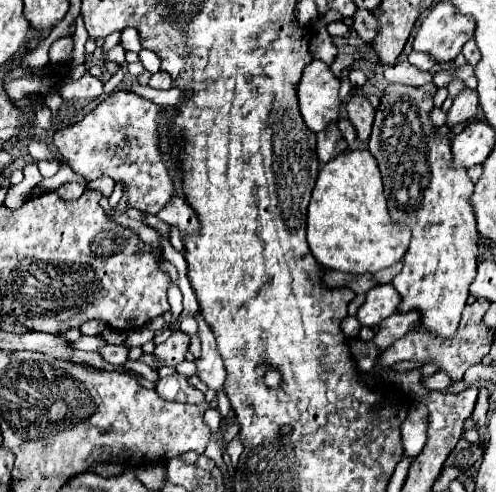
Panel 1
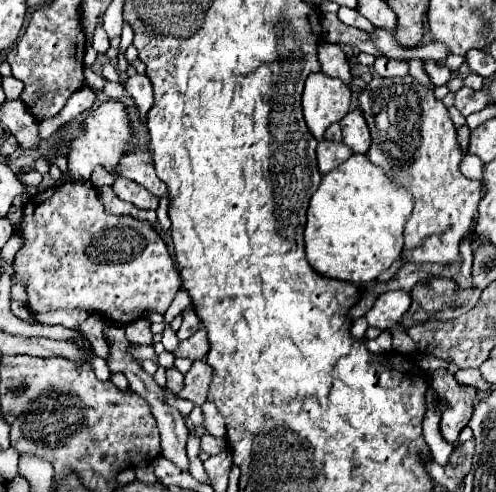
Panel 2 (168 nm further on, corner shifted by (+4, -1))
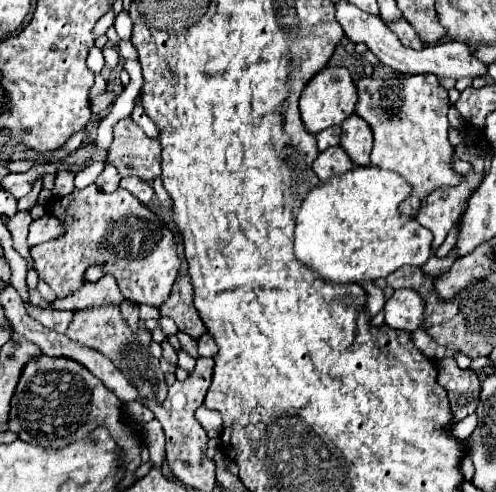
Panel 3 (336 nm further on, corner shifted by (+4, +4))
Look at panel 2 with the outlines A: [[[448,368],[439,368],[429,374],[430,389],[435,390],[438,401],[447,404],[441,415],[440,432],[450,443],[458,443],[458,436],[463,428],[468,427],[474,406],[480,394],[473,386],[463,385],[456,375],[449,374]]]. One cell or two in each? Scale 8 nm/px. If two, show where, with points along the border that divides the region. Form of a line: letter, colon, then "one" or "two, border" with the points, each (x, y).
A: one

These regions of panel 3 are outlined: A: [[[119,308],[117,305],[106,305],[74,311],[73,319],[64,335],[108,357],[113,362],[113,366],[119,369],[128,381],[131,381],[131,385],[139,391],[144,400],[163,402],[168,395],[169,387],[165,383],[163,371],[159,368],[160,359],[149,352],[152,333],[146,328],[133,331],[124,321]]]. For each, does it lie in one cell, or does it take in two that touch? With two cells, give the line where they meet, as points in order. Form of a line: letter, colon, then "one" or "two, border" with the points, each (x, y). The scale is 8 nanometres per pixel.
A: one

